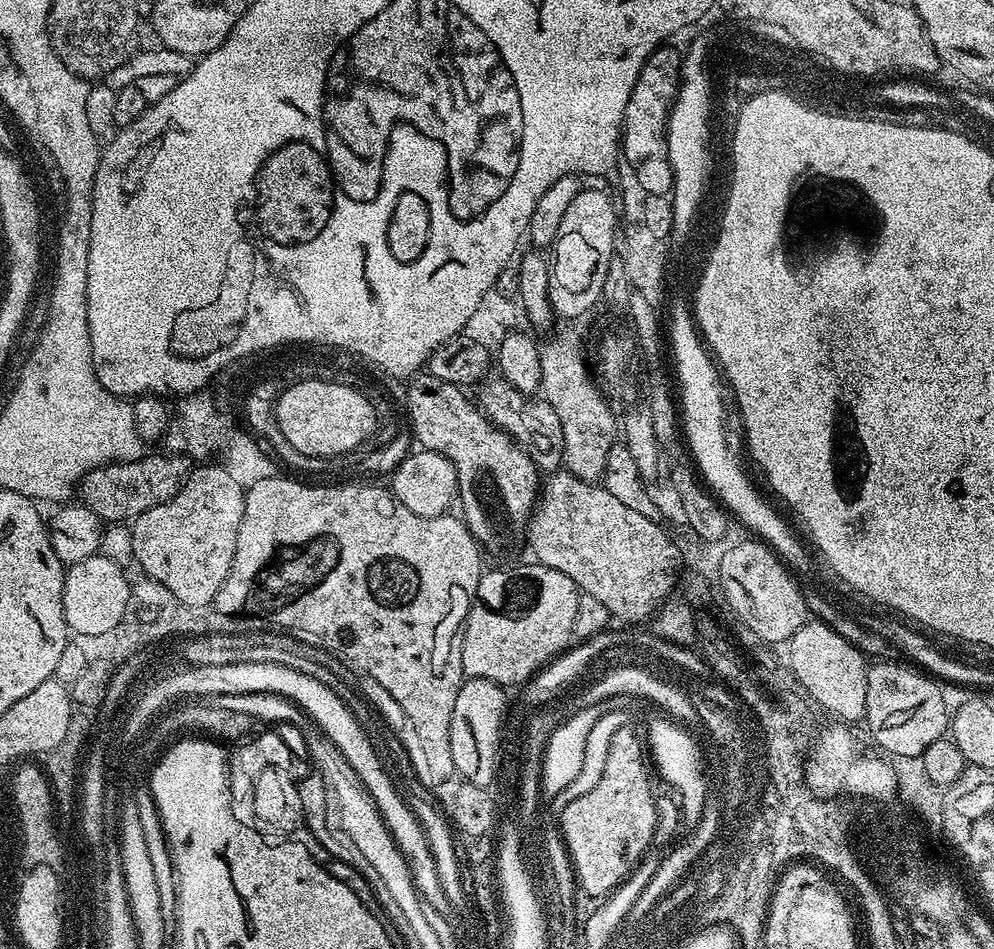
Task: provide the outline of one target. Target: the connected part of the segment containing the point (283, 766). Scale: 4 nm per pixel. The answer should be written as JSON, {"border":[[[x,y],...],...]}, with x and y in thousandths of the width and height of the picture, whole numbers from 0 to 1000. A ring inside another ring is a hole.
{"border":[[[266,771],[263,776],[255,778],[251,784],[238,783],[236,786],[222,787],[224,835],[228,836],[227,862],[235,866],[235,870],[253,878],[259,884],[263,884],[267,891],[275,894],[291,893],[300,887],[299,883],[307,876],[308,868],[300,868],[300,864],[306,863],[304,845],[302,844],[302,831],[299,819],[294,819],[294,792],[290,784],[282,776],[274,771]],[[282,832],[284,837],[284,858],[264,858],[260,854],[260,837],[278,837]],[[276,868],[294,868],[292,875]]]}

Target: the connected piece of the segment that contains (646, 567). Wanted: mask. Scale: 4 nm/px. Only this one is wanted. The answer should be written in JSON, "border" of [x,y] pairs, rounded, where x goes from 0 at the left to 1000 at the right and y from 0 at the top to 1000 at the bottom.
{"border":[[[560,495],[546,507],[541,519],[541,530],[535,541],[534,548],[531,549],[529,569],[535,572],[535,582],[539,585],[536,587],[542,593],[547,594],[551,599],[560,599],[565,605],[569,605],[569,609],[573,609],[578,613],[580,620],[587,622],[593,628],[602,630],[602,634],[606,634],[610,639],[613,650],[620,652],[621,649],[622,652],[629,653],[632,656],[629,659],[632,660],[644,660],[647,653],[649,655],[655,654],[658,646],[661,644],[662,638],[673,631],[672,611],[678,610],[684,603],[684,596],[686,599],[686,581],[684,574],[681,573],[681,570],[675,564],[672,566],[664,553],[666,552],[651,545],[650,542],[642,541],[641,537],[636,537],[629,530],[624,529],[618,521],[612,518],[603,509],[584,505],[571,495]]]}

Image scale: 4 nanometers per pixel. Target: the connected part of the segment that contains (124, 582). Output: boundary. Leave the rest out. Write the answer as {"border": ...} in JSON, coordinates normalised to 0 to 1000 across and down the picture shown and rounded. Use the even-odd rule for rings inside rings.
{"border":[[[100,584],[71,595],[64,604],[62,639],[66,655],[75,659],[81,666],[103,666],[106,662],[112,662],[130,629],[132,614],[130,608],[125,607],[128,607],[126,600],[115,596],[111,588]]]}

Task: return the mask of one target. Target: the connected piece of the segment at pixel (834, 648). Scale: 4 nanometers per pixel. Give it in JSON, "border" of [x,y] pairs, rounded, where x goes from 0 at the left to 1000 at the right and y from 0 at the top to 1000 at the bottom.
{"border":[[[811,655],[792,675],[793,700],[801,711],[805,725],[828,738],[837,749],[853,754],[858,761],[870,758],[871,719],[874,701],[871,691],[851,672],[845,671],[835,659],[826,655]]]}

